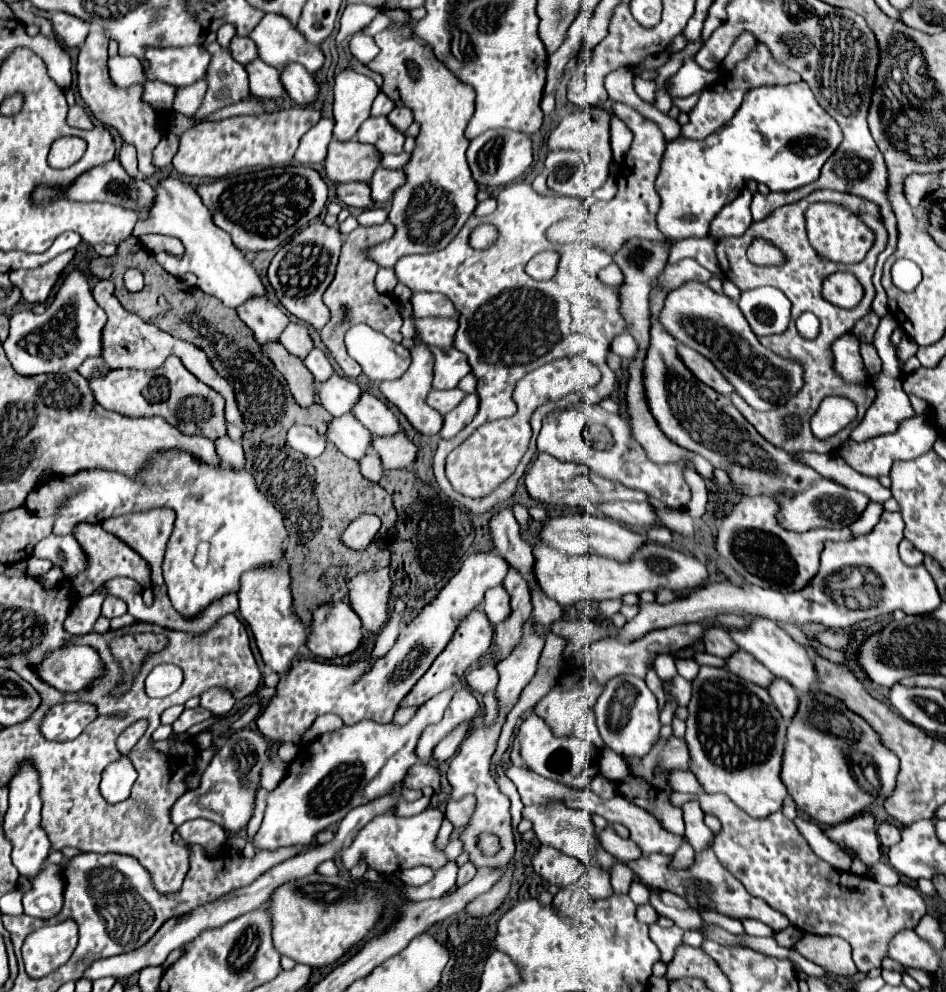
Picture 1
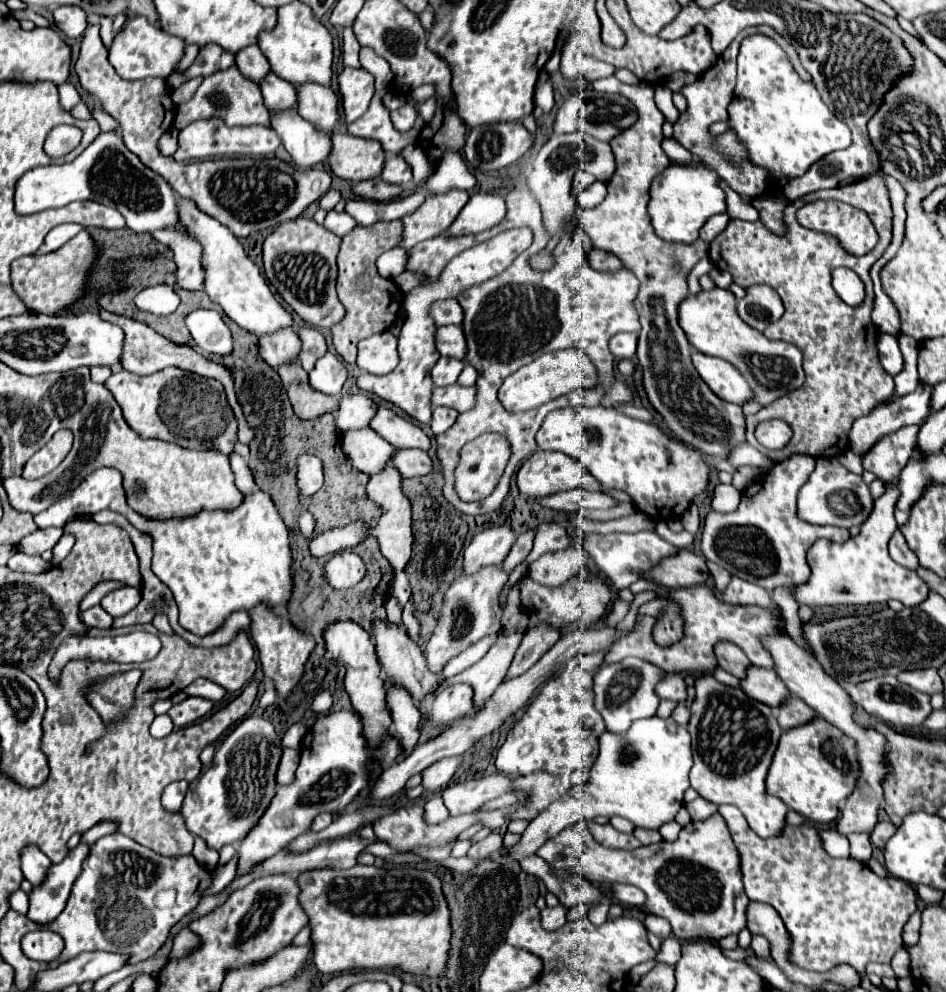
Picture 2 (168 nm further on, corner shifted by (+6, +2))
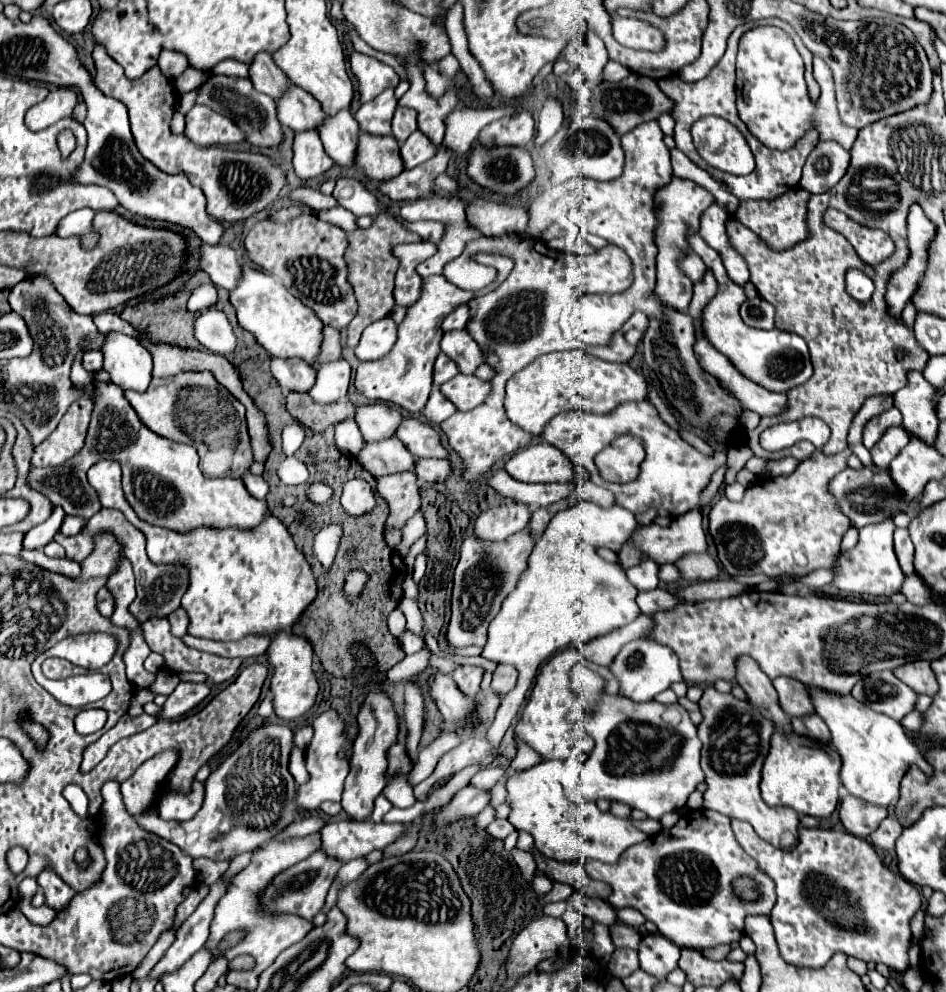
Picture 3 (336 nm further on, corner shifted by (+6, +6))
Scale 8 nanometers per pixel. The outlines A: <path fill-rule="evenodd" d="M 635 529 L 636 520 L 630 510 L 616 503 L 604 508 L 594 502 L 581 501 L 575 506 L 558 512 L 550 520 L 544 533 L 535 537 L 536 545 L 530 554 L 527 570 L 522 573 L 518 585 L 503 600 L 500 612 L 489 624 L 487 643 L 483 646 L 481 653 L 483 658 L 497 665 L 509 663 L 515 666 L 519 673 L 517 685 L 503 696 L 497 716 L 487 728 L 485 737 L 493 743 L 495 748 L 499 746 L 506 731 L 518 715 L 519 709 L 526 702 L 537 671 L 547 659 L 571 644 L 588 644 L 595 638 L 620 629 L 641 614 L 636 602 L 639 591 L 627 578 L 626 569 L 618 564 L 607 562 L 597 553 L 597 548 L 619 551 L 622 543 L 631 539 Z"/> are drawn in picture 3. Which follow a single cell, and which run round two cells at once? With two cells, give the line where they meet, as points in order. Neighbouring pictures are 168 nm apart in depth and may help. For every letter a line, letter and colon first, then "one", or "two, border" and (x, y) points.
A: one

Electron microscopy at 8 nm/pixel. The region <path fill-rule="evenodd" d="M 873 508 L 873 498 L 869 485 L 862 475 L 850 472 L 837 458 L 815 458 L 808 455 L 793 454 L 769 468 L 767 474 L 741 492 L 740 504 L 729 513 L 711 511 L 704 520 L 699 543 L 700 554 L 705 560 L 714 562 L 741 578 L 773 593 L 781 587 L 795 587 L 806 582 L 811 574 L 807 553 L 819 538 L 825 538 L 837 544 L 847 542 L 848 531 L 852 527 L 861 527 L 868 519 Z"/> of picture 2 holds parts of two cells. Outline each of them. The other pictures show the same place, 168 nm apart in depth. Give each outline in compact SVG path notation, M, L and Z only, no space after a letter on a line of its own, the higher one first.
M793 454L769 468L767 474L741 492L740 504L729 513L711 511L704 520L699 543L700 554L741 578L773 593L781 587L795 587L811 574L807 553L819 538L837 544L847 542L849 529L816 525L797 517L797 496L815 468L815 457Z
M816 458L815 468L801 486L797 496L797 517L816 525L850 529L861 527L873 508L869 485L862 475L850 472L837 458Z

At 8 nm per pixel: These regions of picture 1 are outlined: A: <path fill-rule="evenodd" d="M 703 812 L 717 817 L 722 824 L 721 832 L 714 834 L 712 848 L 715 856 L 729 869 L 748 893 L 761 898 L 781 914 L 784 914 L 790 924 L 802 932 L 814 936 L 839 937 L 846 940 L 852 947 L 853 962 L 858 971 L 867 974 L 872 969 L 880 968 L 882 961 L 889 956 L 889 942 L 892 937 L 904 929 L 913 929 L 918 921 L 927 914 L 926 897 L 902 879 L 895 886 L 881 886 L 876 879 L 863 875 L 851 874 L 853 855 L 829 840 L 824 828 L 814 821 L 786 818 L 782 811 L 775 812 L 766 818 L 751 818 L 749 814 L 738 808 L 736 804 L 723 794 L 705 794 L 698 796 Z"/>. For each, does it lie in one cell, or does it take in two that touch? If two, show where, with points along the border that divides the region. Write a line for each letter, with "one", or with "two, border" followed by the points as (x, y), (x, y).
A: two, border (794, 821), (793, 823), (798, 831), (817, 855), (834, 867), (848, 871)

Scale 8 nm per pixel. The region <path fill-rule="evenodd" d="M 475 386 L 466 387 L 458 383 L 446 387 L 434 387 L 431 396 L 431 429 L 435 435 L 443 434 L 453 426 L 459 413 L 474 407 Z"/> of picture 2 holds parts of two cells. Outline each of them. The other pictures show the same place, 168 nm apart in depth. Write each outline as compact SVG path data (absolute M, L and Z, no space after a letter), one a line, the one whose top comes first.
M456 383L446 387L434 387L431 405L432 407L452 408L462 413L474 407L475 396L475 386L466 387Z
M432 407L431 429L435 435L443 434L453 426L459 415L458 411L447 407Z

